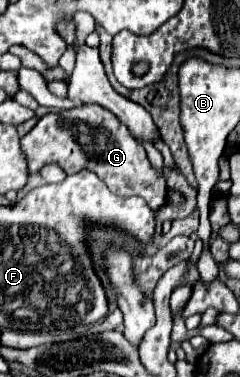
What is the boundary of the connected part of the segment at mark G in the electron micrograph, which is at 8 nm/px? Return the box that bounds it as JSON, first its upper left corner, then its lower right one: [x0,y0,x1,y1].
[22,104,166,210]

